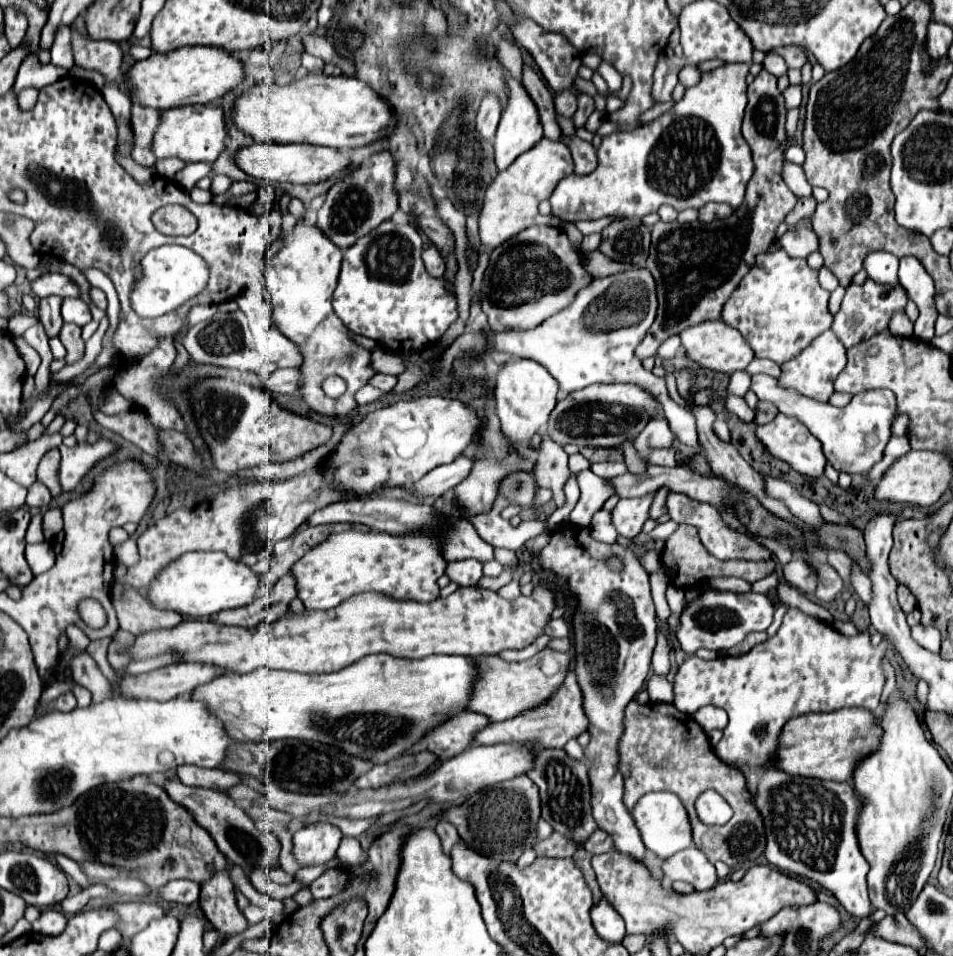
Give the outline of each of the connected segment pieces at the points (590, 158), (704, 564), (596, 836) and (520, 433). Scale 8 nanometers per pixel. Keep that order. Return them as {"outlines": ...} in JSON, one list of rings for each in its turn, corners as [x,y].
{"outlines":[[[[562,135],[560,141],[562,141],[562,143],[570,149],[570,153],[572,153],[572,159],[574,159],[574,163],[576,163],[576,169],[574,169],[576,175],[588,175],[588,173],[592,173],[592,171],[596,169],[596,149],[594,149],[590,143],[578,139],[576,135],[572,135],[572,137]]],[[[680,525],[678,531],[668,537],[666,545],[664,545],[664,551],[662,551],[662,565],[666,567],[666,573],[670,575],[670,583],[674,587],[680,587],[680,589],[690,589],[690,587],[696,587],[698,583],[706,581],[706,579],[712,579],[712,577],[740,577],[748,583],[754,583],[762,577],[768,577],[772,571],[774,571],[774,561],[720,561],[716,557],[712,557],[700,537],[698,537],[698,531],[690,525]]],[[[596,829],[594,833],[592,833],[592,837],[586,841],[586,851],[590,851],[592,855],[596,855],[596,853],[608,853],[614,845],[612,845],[612,839],[610,839],[610,835],[608,833],[604,833],[602,829]]],[[[512,359],[500,367],[496,375],[496,411],[502,423],[502,431],[512,443],[526,443],[536,431],[544,429],[550,411],[556,407],[558,383],[550,373],[532,359]]]]}

